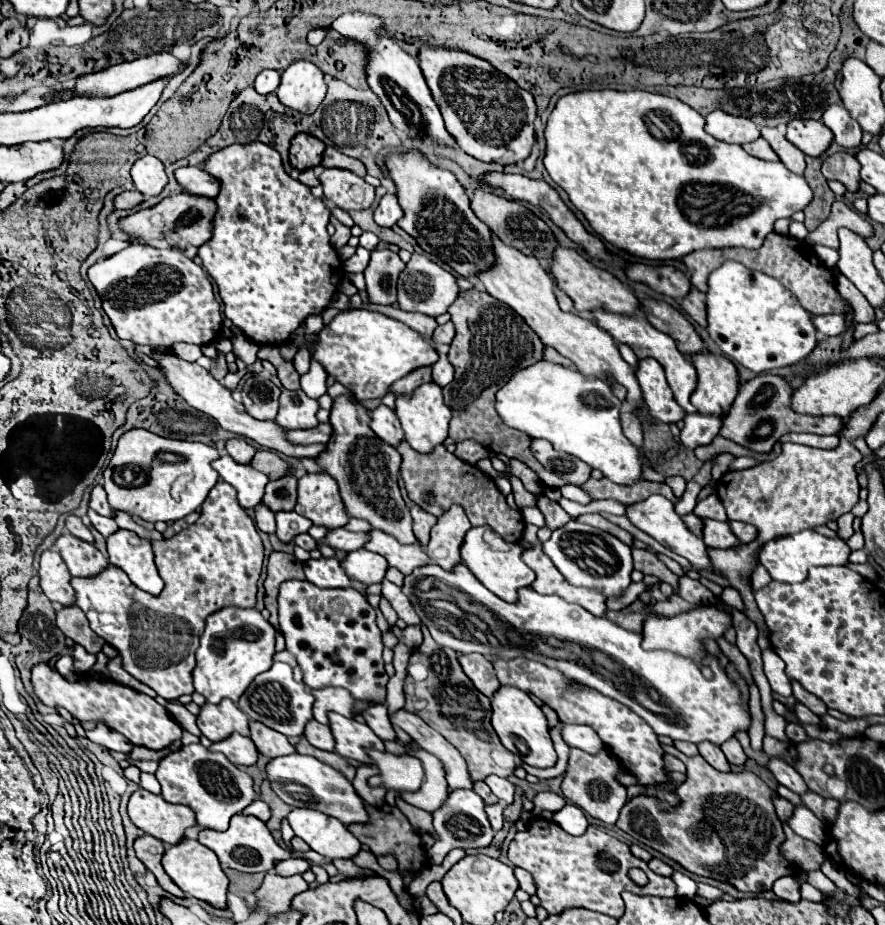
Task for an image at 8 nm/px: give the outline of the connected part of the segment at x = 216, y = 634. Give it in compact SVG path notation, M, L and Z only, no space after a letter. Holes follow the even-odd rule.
M226 607L224 611L212 613L208 617L204 635L200 637L200 647L196 651L194 689L204 695L208 703L220 703L224 697L236 703L246 691L248 683L252 683L258 673L264 673L268 671L268 667L272 667L274 635L274 627L256 609ZM216 641L222 641L222 651L214 649Z

